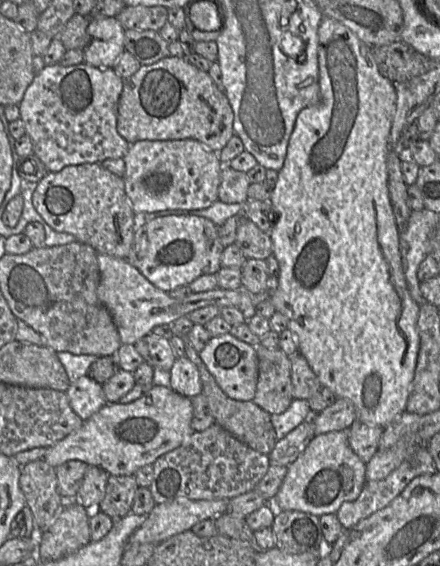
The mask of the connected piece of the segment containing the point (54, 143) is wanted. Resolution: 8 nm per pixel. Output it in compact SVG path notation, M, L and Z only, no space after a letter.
M87 63L49 65L35 75L18 106L20 119L33 144L33 153L44 163L48 172L59 172L72 165L100 164L107 159L123 159L130 144L117 131L118 104L122 90L123 79L113 68L98 68Z

